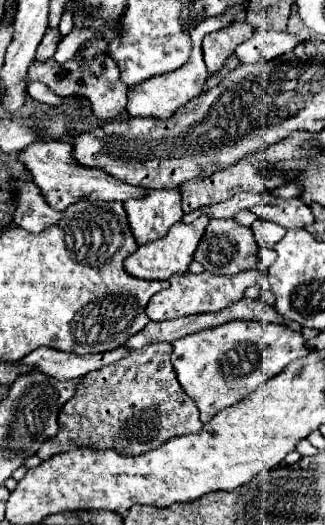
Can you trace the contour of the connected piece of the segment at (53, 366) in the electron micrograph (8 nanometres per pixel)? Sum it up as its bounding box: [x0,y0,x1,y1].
[20,347,128,379]

